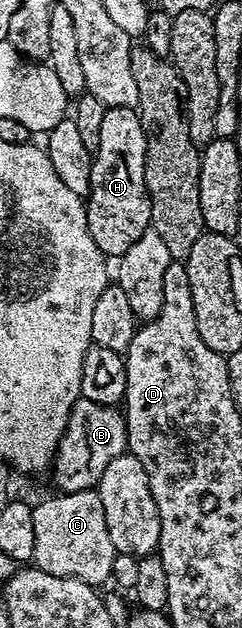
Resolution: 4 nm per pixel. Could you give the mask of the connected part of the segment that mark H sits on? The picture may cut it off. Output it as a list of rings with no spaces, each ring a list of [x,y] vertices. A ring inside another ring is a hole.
[[[107,107],[104,113],[104,122],[100,124],[100,145],[92,153],[92,177],[90,178],[90,194],[85,196],[86,220],[88,221],[88,233],[92,233],[92,241],[102,250],[102,254],[107,257],[120,257],[145,231],[151,230],[150,226],[150,198],[146,192],[146,182],[144,181],[144,161],[146,160],[146,138],[142,122],[137,110],[133,107]]]

